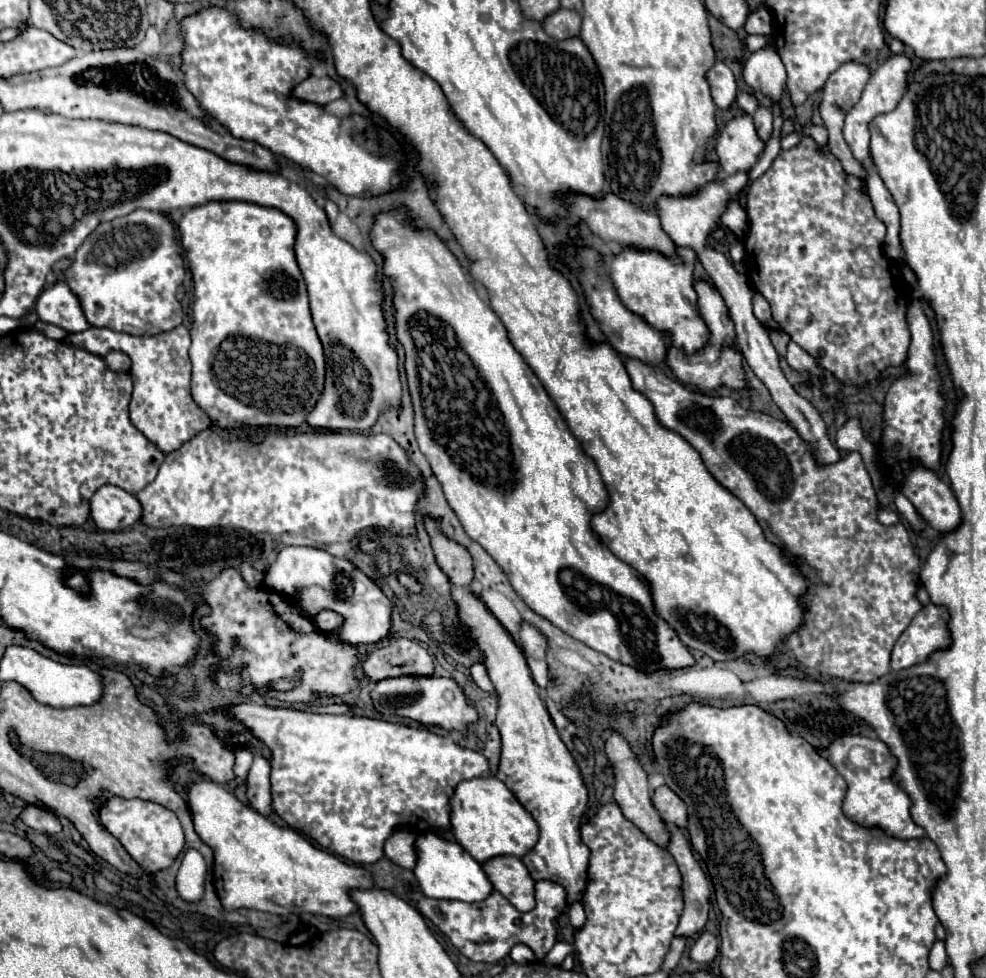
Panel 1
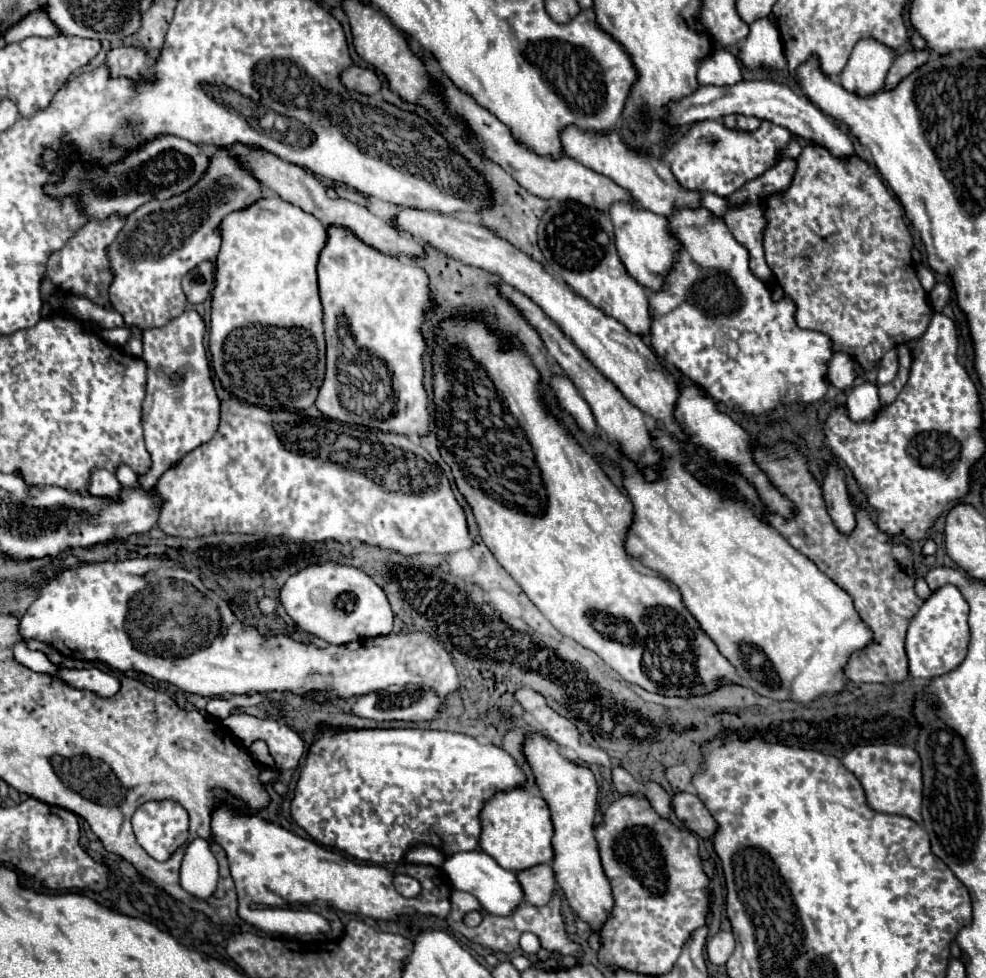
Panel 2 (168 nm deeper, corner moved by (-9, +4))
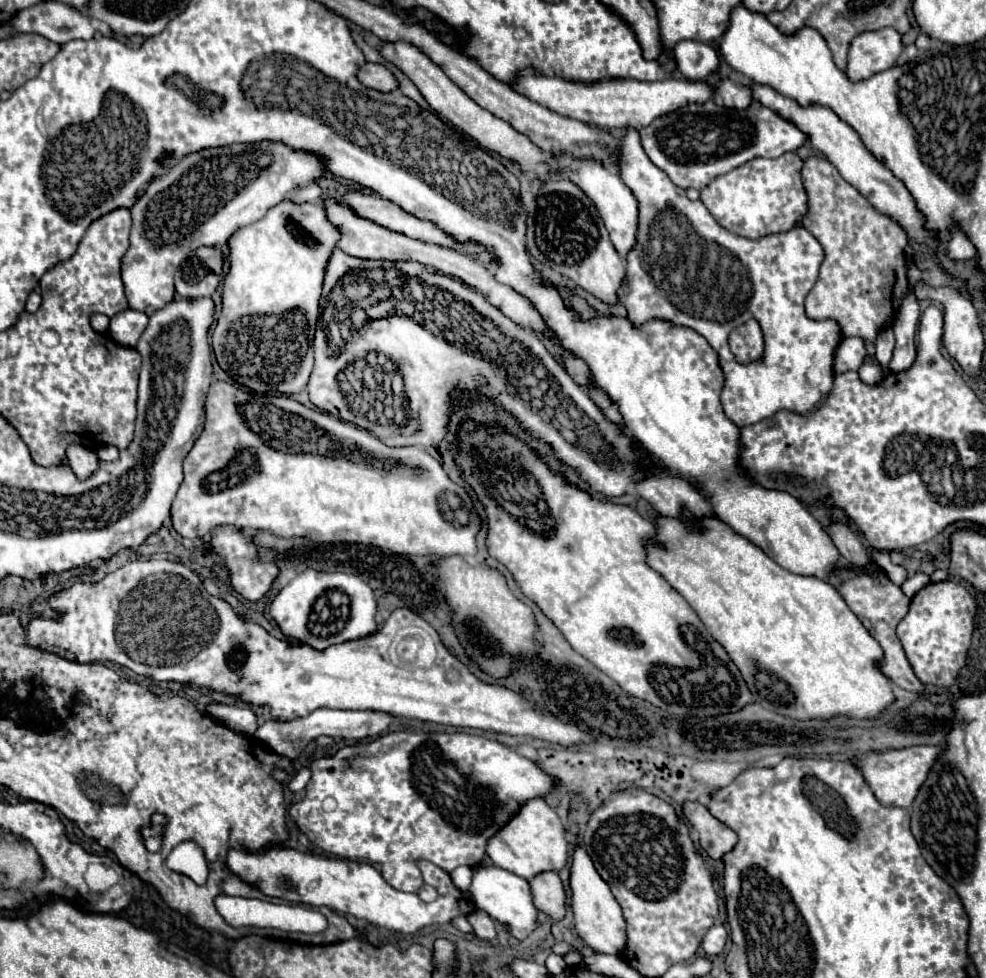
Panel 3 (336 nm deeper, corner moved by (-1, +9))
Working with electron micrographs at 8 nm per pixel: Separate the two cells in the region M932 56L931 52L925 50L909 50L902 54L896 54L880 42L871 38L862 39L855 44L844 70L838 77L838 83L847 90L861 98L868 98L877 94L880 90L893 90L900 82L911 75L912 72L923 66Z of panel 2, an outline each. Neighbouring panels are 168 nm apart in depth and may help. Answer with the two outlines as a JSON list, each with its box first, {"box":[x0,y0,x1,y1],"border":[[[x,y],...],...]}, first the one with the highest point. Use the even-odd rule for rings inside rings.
[{"box":[837,38,896,98],"border":[[[871,38],[859,40],[837,82],[861,98],[873,96],[883,89],[895,58],[896,52],[888,46]]]},{"box":[882,49,932,90],"border":[[[914,49],[903,52],[902,54],[896,54],[892,66],[889,67],[882,90],[893,90],[903,79],[911,75],[920,66],[923,66],[931,56],[932,54],[928,49]]]}]

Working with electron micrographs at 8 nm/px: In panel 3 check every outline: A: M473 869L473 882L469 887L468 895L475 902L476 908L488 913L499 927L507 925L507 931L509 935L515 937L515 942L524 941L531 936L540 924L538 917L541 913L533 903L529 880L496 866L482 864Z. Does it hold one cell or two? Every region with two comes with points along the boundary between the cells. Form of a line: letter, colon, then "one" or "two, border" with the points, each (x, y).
A: one

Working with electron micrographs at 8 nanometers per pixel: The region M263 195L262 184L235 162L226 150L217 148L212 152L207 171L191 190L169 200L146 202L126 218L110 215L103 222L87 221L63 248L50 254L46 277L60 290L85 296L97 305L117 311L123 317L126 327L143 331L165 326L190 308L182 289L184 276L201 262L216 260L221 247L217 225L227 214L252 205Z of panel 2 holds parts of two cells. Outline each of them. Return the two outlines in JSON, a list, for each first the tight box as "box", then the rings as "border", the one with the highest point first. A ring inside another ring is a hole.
[{"box":[106,148,263,331],"border":[[[222,148],[213,150],[207,171],[191,190],[169,200],[146,202],[125,218],[125,223],[117,233],[115,241],[106,249],[109,270],[113,276],[108,289],[110,309],[117,311],[123,317],[126,327],[134,327],[142,331],[165,326],[173,318],[181,316],[190,308],[183,293],[182,280],[201,262],[216,260],[221,247],[221,237],[216,232],[217,225],[220,225],[227,214],[252,205],[263,195],[262,184],[235,162],[226,150]]]},{"box":[46,215,125,308],"border":[[[110,215],[110,218],[106,218],[103,222],[87,221],[87,224],[63,245],[63,248],[50,254],[46,264],[46,277],[60,290],[85,296],[97,305],[110,308],[108,289],[113,276],[109,270],[106,249],[115,241],[124,223],[125,218],[118,215]]]}]

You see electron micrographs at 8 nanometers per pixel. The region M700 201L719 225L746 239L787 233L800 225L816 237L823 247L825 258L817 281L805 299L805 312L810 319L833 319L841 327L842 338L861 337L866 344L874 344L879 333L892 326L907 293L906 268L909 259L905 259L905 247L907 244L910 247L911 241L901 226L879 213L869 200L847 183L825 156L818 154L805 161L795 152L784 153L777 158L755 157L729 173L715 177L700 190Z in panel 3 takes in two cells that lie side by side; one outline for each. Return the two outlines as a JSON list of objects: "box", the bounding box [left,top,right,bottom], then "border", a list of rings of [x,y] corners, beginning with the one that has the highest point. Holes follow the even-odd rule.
[{"box":[700,152,808,240],"border":[[[795,152],[777,158],[755,157],[729,173],[715,177],[700,190],[700,201],[719,225],[740,237],[754,240],[787,233],[800,226],[808,213],[808,196],[802,181],[803,166],[803,159]]]},{"box":[801,154,911,344],"border":[[[818,154],[805,159],[802,170],[802,181],[804,182],[804,187],[807,192],[809,208],[801,226],[809,230],[809,233],[813,234],[813,237],[816,237],[817,241],[821,243],[825,255],[823,264],[821,264],[819,270],[817,281],[814,283],[814,287],[812,287],[805,299],[804,305],[807,317],[814,320],[833,319],[834,321],[837,321],[841,327],[842,338],[861,337],[861,340],[865,341],[866,344],[874,344],[879,333],[881,333],[885,327],[892,326],[892,322],[894,321],[899,306],[902,303],[903,296],[907,293],[908,282],[906,268],[908,267],[909,259],[908,257],[905,259],[905,247],[907,247],[907,244],[909,244],[908,247],[910,247],[911,241],[901,226],[897,225],[897,223],[895,223],[890,217],[879,213],[879,211],[869,203],[869,200],[865,199],[865,197],[863,197],[863,195],[853,187],[853,185],[847,183],[847,181],[841,177],[841,174],[839,174],[839,170],[831,164],[825,156]]]}]

